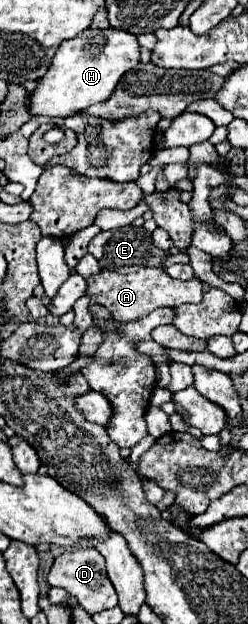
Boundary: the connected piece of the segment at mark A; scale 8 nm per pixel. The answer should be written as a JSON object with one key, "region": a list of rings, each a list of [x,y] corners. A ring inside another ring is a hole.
{"region":[[[143,268],[135,274],[117,274],[109,270],[101,270],[99,274],[87,278],[87,296],[91,298],[91,304],[99,304],[111,312],[111,318],[125,324],[131,320],[137,320],[157,308],[177,308],[181,304],[197,304],[201,302],[203,290],[201,290],[201,280],[173,280],[165,270],[157,268]]]}

